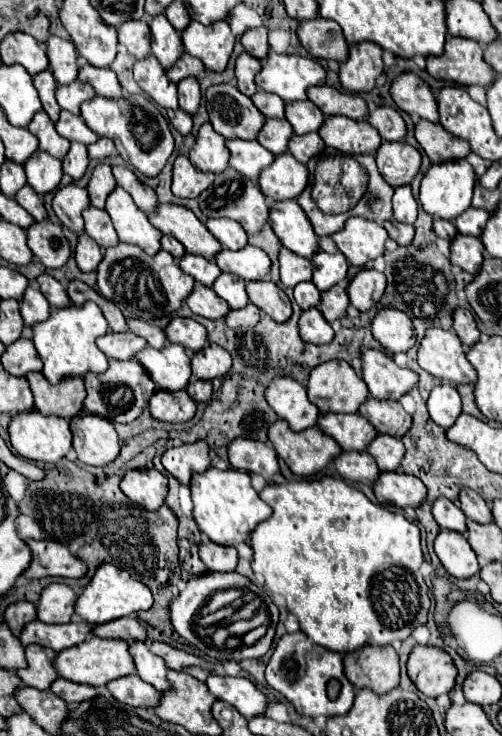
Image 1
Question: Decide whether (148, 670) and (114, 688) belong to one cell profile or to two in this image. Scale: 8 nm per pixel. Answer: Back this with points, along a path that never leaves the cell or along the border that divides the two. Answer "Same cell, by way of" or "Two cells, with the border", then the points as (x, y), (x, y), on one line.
Two cells, with the border (137, 674), (140, 676), (140, 679), (143, 679), (145, 682), (150, 683), (152, 687), (155, 687), (162, 694)

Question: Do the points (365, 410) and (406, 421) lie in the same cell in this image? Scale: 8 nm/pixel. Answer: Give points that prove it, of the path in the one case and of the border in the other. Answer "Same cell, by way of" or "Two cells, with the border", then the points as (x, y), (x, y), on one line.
Same cell, by way of (388, 412)

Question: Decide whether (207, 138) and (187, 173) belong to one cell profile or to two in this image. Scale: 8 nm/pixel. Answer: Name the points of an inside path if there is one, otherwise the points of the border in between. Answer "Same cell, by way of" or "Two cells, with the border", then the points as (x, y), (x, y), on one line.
Two cells, with the border (187, 155), (189, 157), (189, 160), (194, 164), (194, 167), (196, 167), (196, 169), (199, 169), (203, 172), (213, 173), (215, 176)

